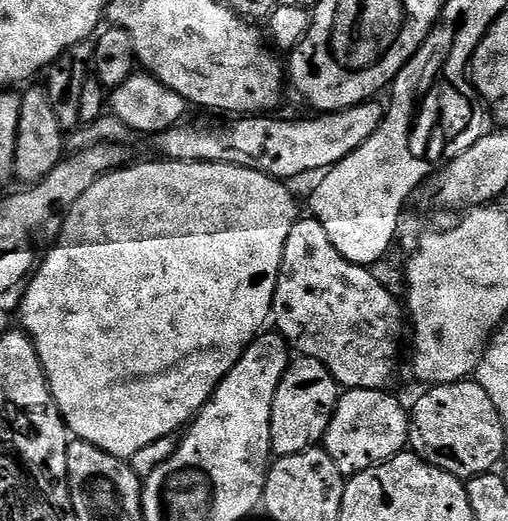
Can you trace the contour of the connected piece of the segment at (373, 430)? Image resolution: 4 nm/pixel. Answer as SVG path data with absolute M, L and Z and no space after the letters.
M347 389L337 398L323 448L346 479L367 471L395 455L406 452L409 444L409 413L385 389Z

